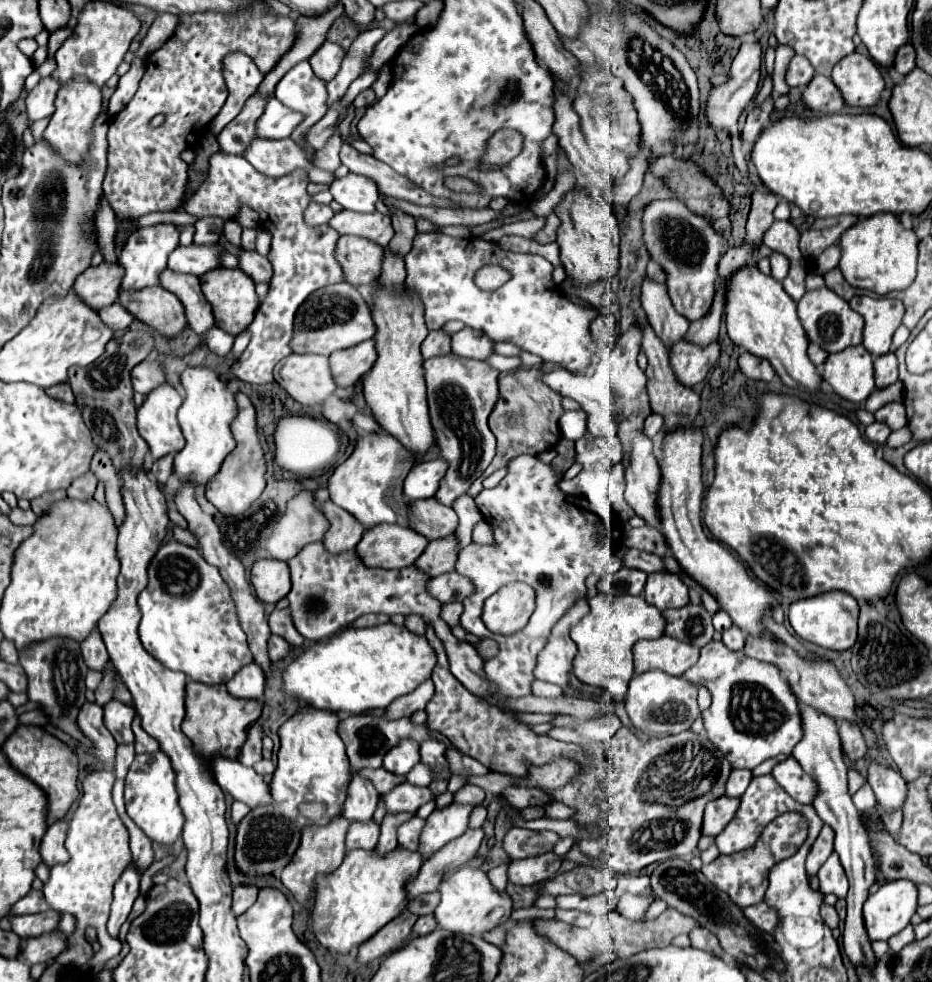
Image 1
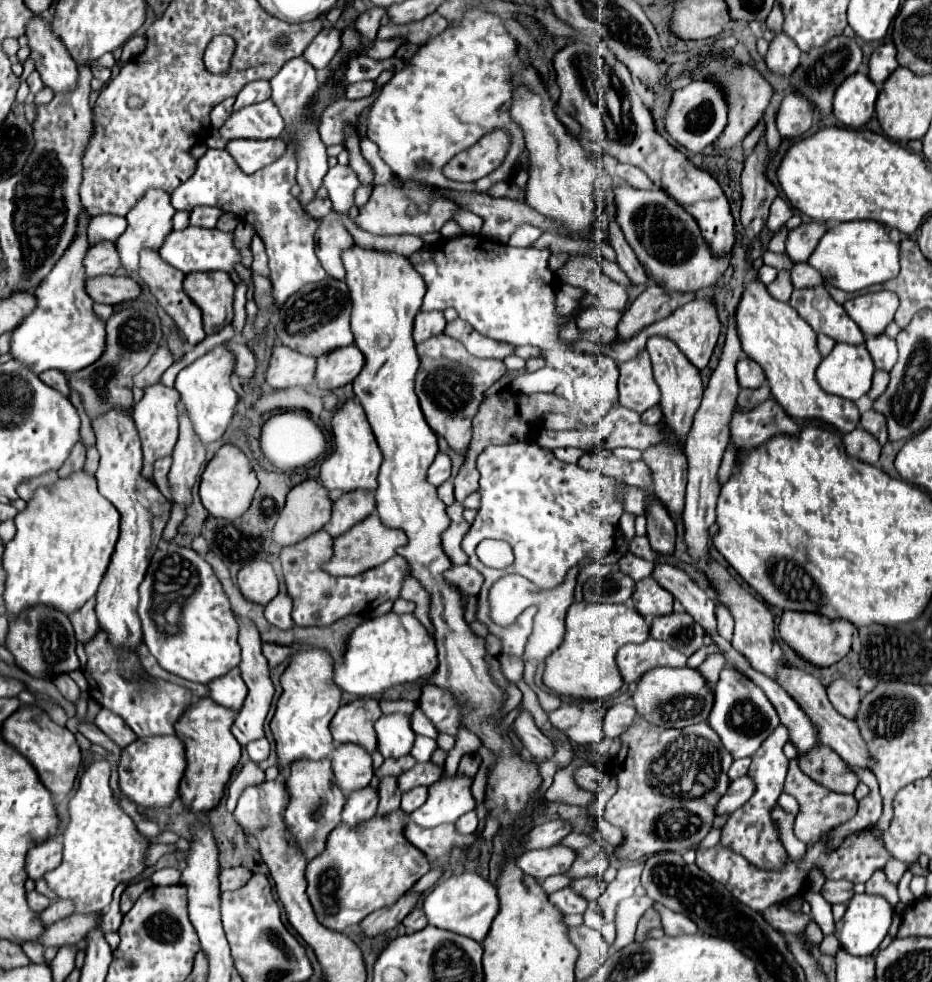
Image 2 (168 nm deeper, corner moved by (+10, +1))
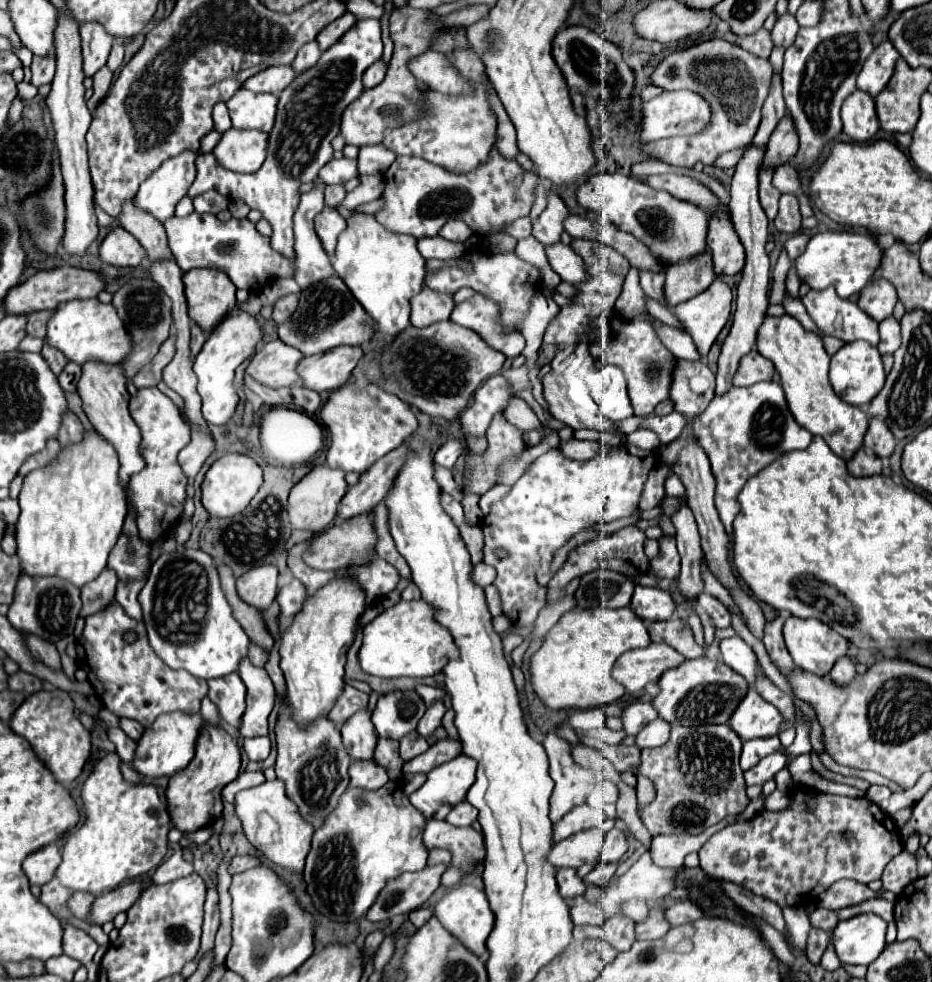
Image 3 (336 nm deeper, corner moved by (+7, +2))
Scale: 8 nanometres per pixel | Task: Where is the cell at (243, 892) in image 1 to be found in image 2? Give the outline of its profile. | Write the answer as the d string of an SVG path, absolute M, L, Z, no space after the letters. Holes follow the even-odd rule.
M227 868L227 870L221 870L221 890L223 892L233 892L233 890L239 890L241 886L245 886L251 878L251 872L247 868Z

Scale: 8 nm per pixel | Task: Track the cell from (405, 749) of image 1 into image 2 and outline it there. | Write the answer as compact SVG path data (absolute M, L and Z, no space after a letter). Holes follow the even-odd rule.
M391 714L377 720L377 750L383 758L401 758L407 756L413 748L415 734L409 726L409 716Z

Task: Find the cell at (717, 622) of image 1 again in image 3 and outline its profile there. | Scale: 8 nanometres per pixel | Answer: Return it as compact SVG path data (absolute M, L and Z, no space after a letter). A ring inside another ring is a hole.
M740 637L722 639L720 651L722 651L724 663L730 665L730 667L732 667L736 673L740 673L742 677L746 677L746 681L748 681L750 685L754 685L756 669L758 669L758 659L756 659L754 651L752 651Z

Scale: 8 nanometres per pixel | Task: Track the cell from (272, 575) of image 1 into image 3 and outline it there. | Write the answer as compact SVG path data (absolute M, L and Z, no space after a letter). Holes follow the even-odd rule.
M262 565L244 573L242 577L236 579L236 589L240 599L260 611L266 611L278 593L276 577L278 569L272 565Z

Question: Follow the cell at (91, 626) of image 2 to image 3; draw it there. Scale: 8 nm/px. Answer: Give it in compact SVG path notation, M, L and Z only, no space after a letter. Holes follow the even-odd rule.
M106 567L94 581L82 587L82 611L80 617L88 617L92 613L98 613L104 605L108 605L114 599L118 577L116 573Z

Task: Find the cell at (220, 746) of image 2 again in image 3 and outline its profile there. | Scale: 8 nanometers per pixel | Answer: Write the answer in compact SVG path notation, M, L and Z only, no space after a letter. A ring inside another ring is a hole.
M204 725L196 743L196 755L188 767L180 769L170 777L166 789L170 821L182 833L194 833L202 827L208 827L222 815L222 797L220 791L224 785L234 781L240 773L240 749L236 741L222 729L214 725Z

